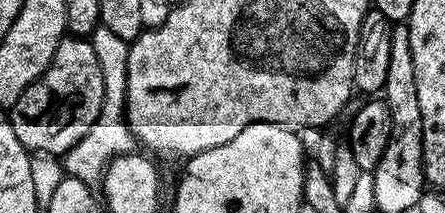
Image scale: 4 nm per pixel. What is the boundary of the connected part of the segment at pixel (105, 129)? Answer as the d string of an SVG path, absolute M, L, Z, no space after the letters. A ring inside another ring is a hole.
M98 25L89 40L93 44L93 52L101 67L101 76L105 85L105 100L102 102L101 113L93 122L93 127L62 157L64 173L75 177L89 187L95 188L102 183L102 176L108 161L117 155L134 153L137 148L135 137L127 126L126 101L128 80L128 43L114 35L109 28Z

